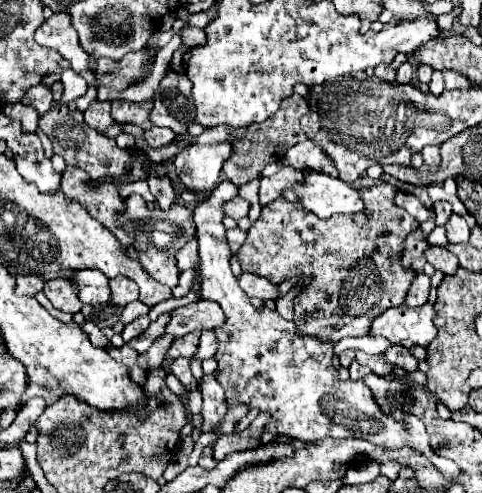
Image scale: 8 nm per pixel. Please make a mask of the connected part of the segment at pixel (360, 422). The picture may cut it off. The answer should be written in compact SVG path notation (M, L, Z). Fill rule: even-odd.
M222 181L206 201L194 207L200 251L200 295L202 299L220 303L226 315L226 323L214 329L218 341L218 351L214 355L218 369L214 377L226 391L228 405L246 405L248 409L266 411L270 415L266 423L268 433L290 435L292 439L300 439L304 443L326 437L356 437L388 449L408 445L430 459L446 477L456 477L456 463L446 457L438 457L430 449L426 427L418 417L408 415L404 423L394 423L394 419L388 419L388 415L380 411L362 379L342 381L338 377L338 369L332 367L334 341L322 341L318 337L298 333L294 321L282 319L278 311L270 311L268 307L254 307L244 291L240 291L240 285L230 269L232 251L222 225L222 203L236 195L238 187L230 181Z

